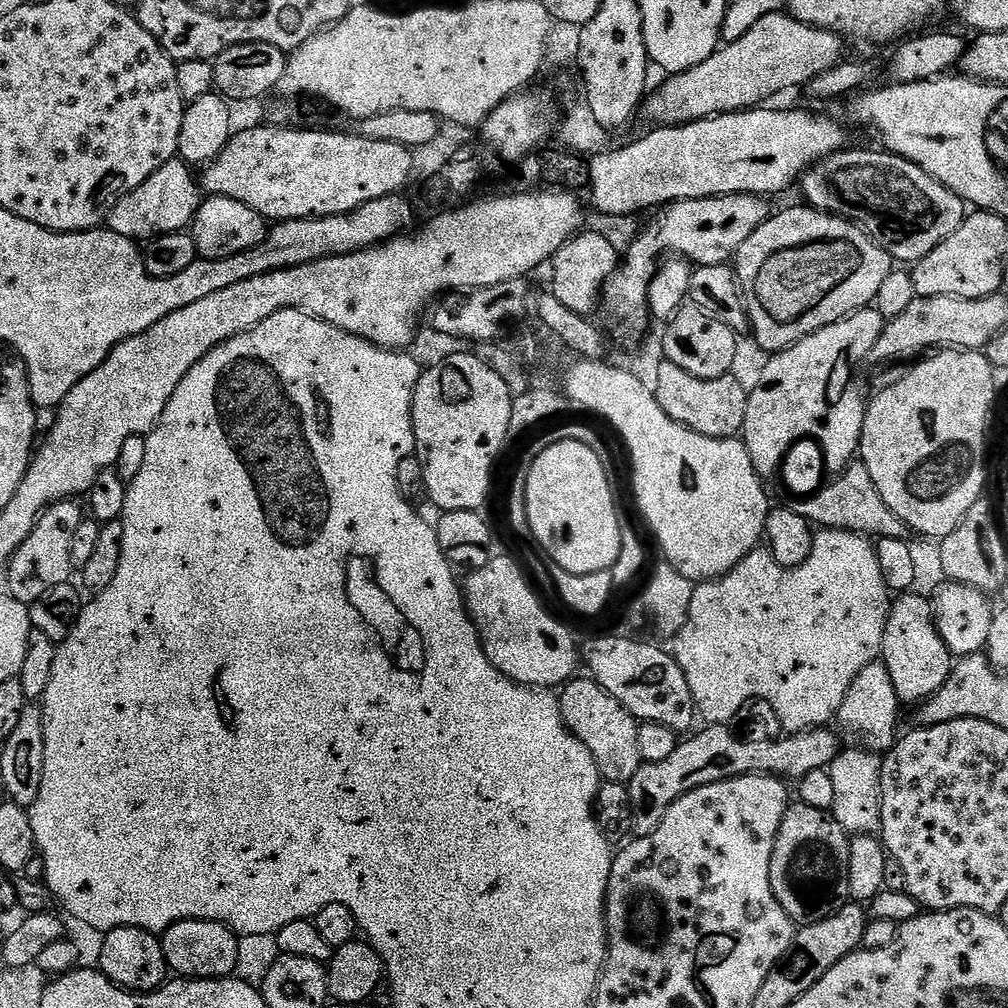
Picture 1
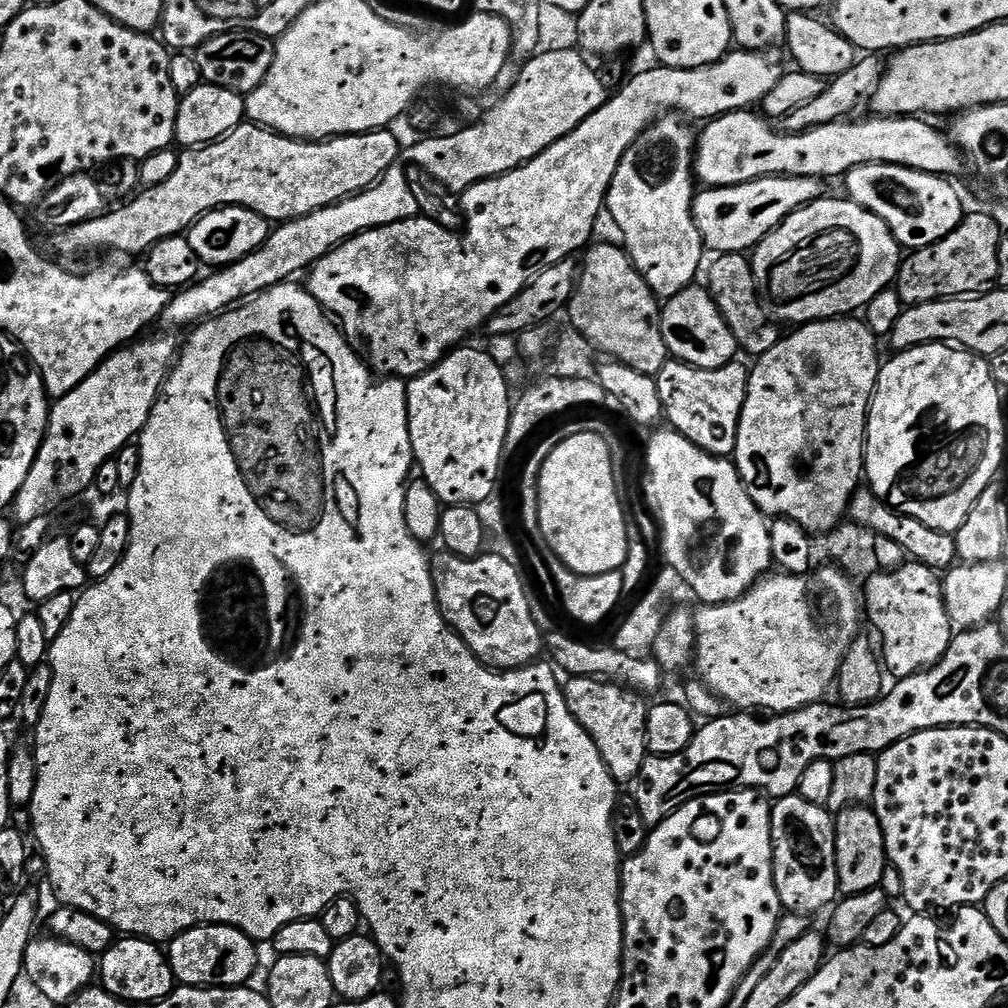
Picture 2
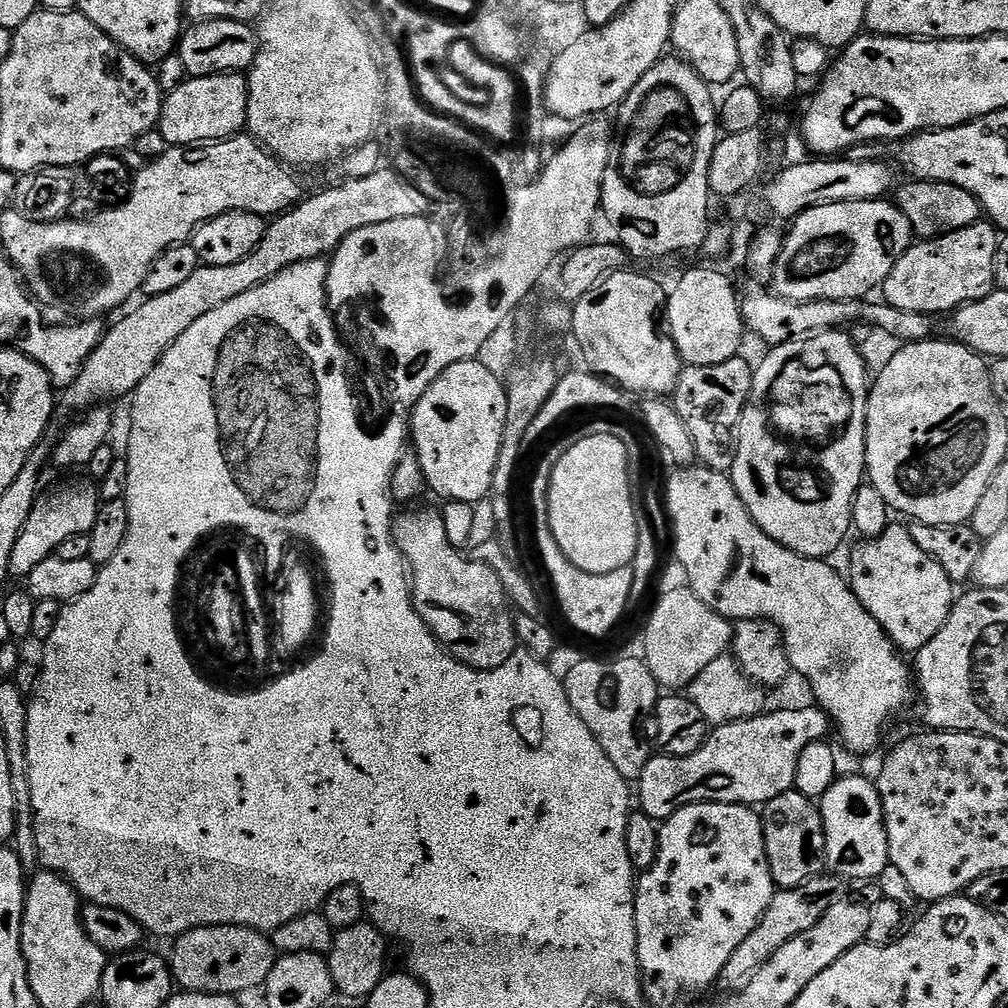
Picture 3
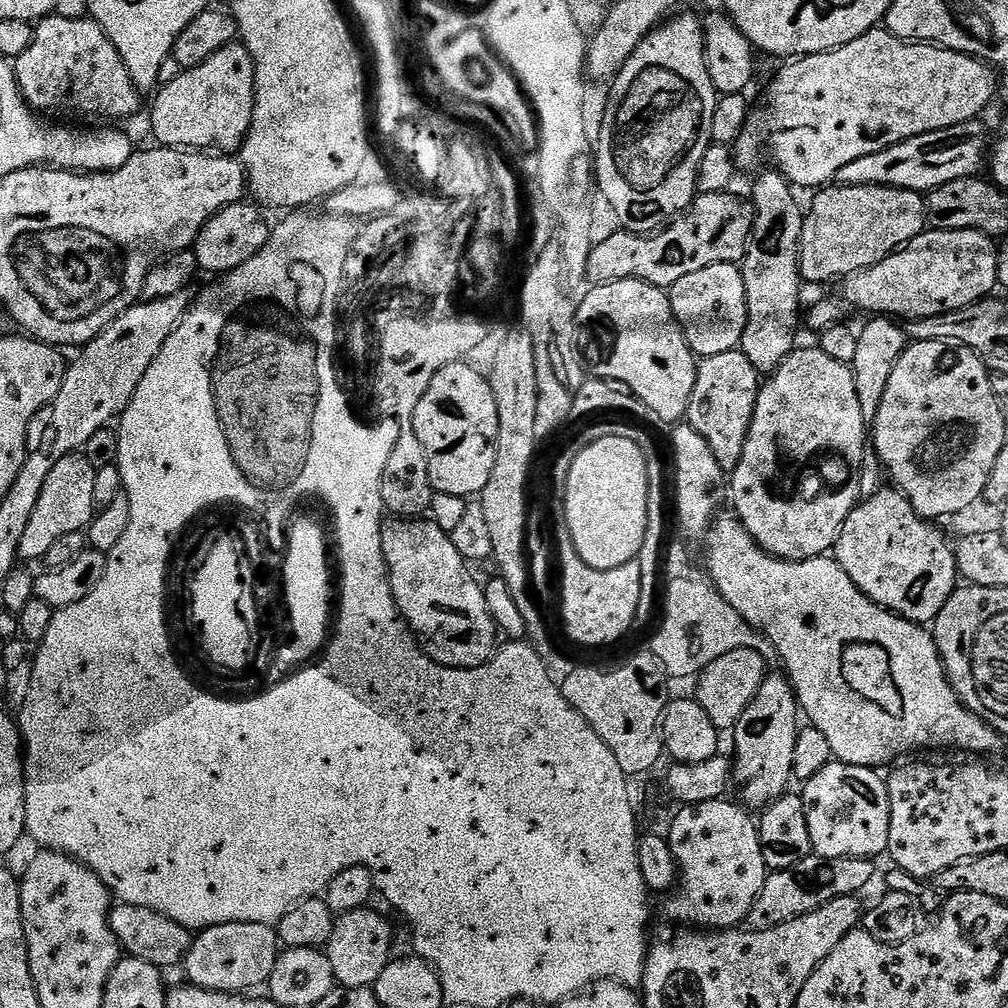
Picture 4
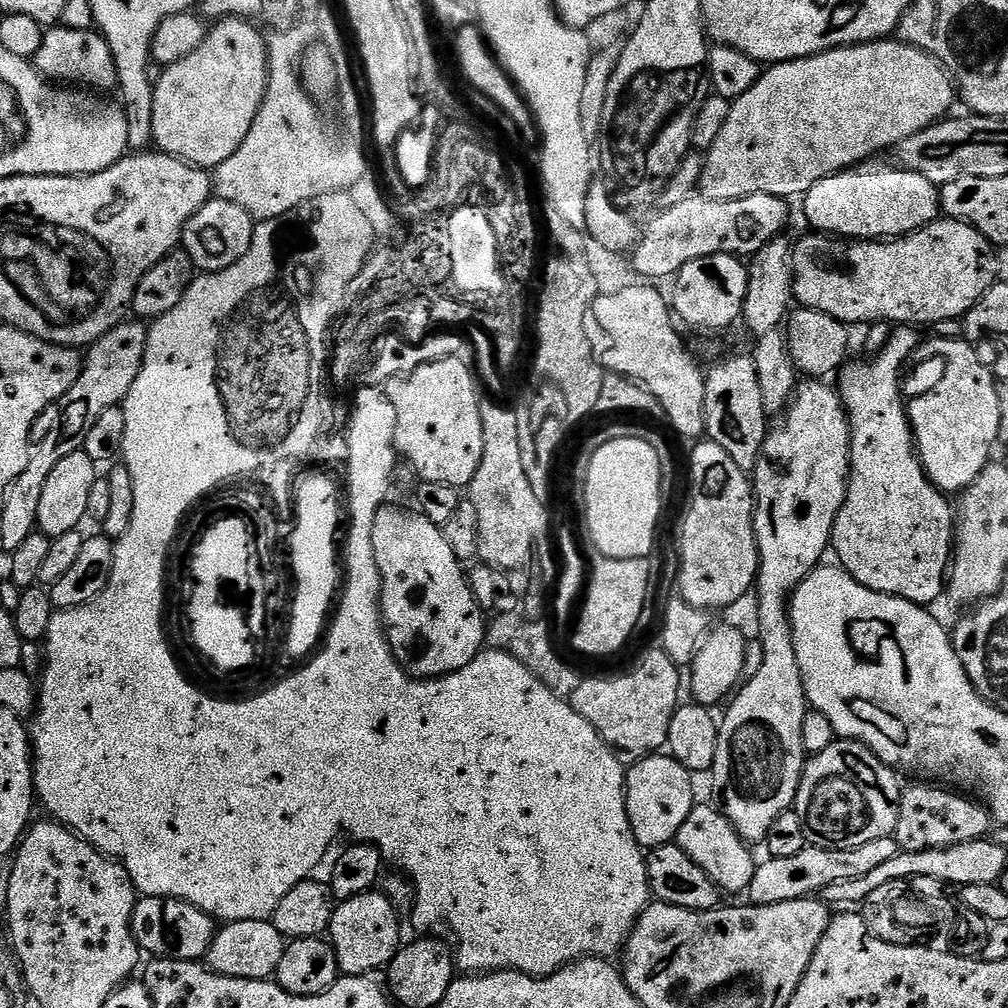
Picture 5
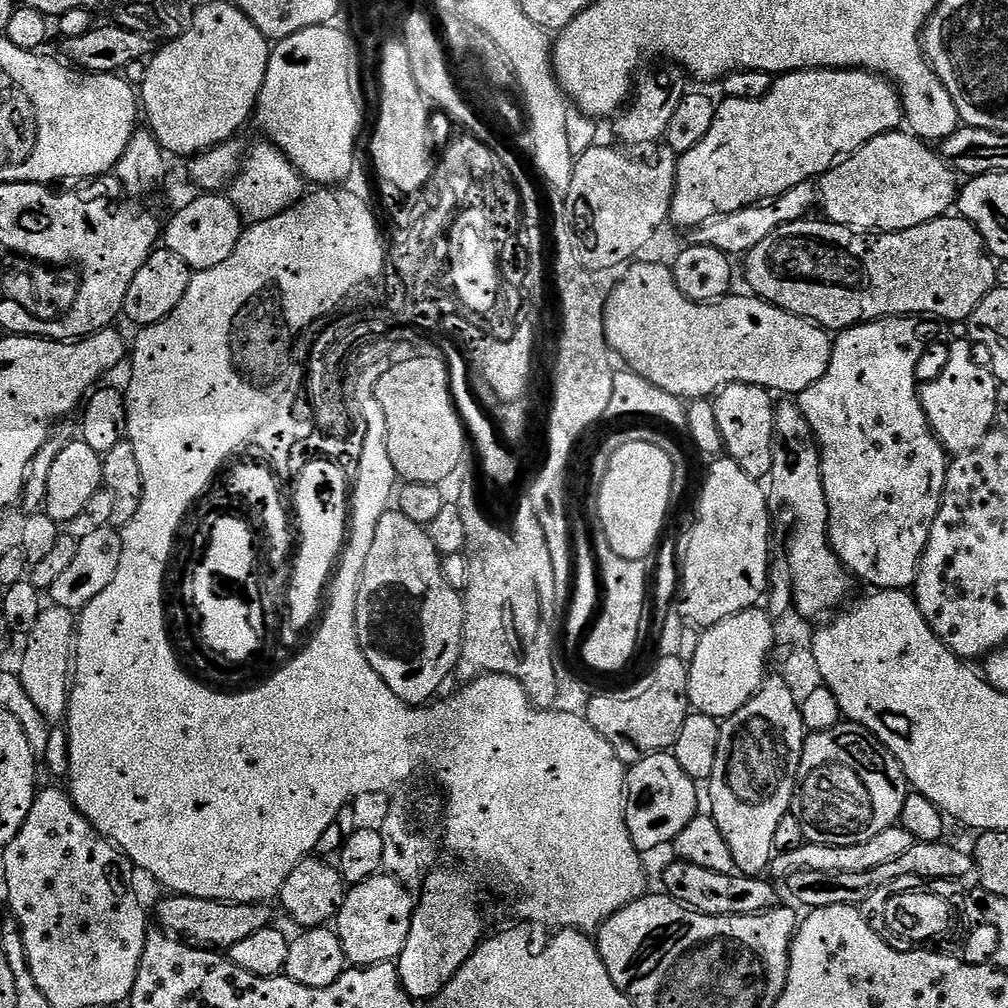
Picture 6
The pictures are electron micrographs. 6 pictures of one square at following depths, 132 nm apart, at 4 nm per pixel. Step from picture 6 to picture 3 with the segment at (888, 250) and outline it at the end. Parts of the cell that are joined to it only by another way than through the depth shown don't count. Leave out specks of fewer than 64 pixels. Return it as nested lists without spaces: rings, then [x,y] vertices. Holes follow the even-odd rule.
[[[977,222],[957,232],[948,232],[939,238],[924,238],[913,243],[911,248],[898,258],[894,270],[885,278],[882,285],[883,299],[898,310],[921,312],[935,317],[936,312],[951,314],[964,304],[986,298],[997,287],[996,251],[1000,245],[997,229],[988,222]]]

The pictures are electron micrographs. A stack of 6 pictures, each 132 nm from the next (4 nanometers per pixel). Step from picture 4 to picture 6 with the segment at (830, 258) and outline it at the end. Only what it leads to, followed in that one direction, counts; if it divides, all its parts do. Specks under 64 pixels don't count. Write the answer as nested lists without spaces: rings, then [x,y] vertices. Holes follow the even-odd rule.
[[[908,130],[887,132],[862,146],[851,156],[839,161],[818,180],[818,204],[824,212],[823,219],[856,232],[879,234],[901,232],[914,226],[929,224],[940,216],[949,215],[958,200],[957,173],[949,168],[935,147],[929,146],[919,136]]]

